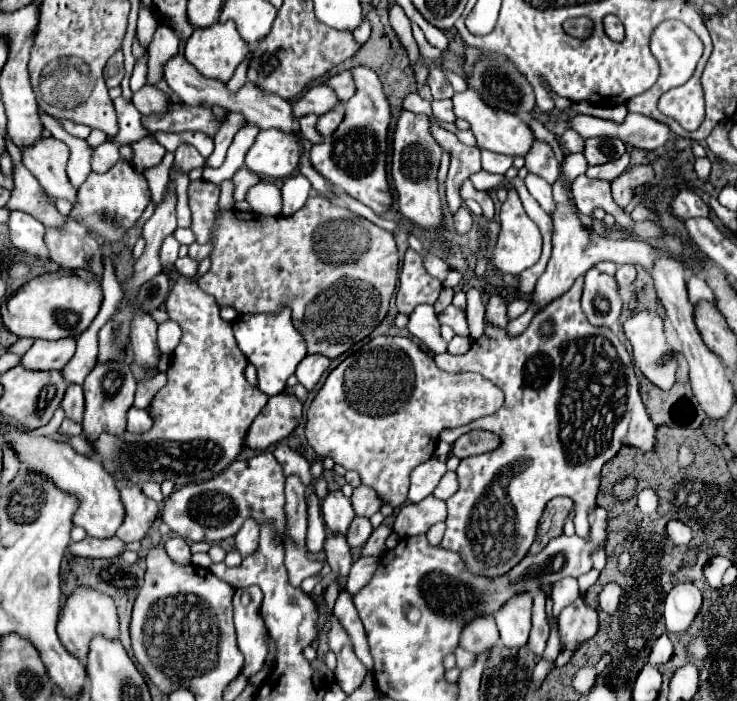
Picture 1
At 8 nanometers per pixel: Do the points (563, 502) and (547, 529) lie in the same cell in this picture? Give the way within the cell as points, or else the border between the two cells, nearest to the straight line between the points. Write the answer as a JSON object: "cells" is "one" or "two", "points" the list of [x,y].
{"cells":"one","points":[[548,520]]}

